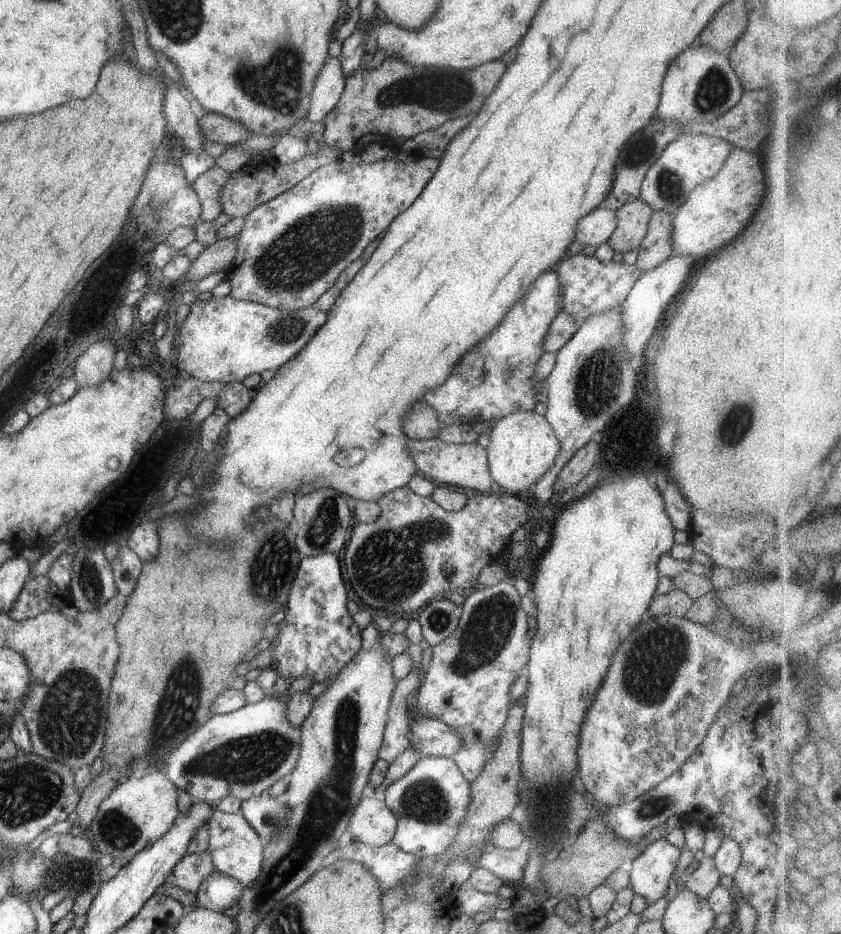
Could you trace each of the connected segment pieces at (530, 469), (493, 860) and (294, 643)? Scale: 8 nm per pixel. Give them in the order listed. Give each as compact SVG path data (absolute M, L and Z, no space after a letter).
M518 411L506 415L492 427L490 444L486 448L492 480L501 487L502 493L525 499L532 486L556 462L560 449L559 438L544 415L539 415L536 411Z
M525 847L519 849L490 848L477 860L477 867L486 869L503 882L518 882L523 878L529 852Z
M337 553L304 557L298 565L288 600L285 618L278 623L280 634L272 640L272 668L278 676L312 676L314 682L333 678L356 653L362 651L361 630L347 611L346 588Z

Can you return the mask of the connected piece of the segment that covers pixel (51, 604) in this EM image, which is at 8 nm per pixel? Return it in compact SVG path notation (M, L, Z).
M39 575L27 580L16 600L17 601L12 604L11 610L7 613L12 620L23 621L45 612L60 613L60 610L62 610L64 606L70 605L70 593L67 589L61 589L55 584L52 584L46 575Z

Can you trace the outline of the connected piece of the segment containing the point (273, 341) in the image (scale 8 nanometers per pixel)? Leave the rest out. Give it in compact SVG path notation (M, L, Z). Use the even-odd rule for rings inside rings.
M230 294L223 297L211 297L210 300L206 301L201 301L198 299L191 305L190 313L186 316L185 320L177 324L173 346L167 361L170 365L174 365L178 369L182 369L184 372L188 372L191 377L207 382L208 384L224 384L234 381L240 381L242 383L246 376L250 376L250 374L254 374L254 372L260 374L261 372L264 372L264 370L276 371L277 368L280 368L280 365L286 364L286 362L288 362L308 342L308 339L313 334L316 334L316 331L320 328L320 325L324 324L326 319L327 313L317 311L312 307L300 309L297 311L287 311L265 304L258 304L252 301L238 300Z

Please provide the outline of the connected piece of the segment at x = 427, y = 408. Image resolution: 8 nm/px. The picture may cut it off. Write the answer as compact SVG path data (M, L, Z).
M424 400L414 403L403 418L403 429L409 439L436 439L445 425L439 419L437 410Z

